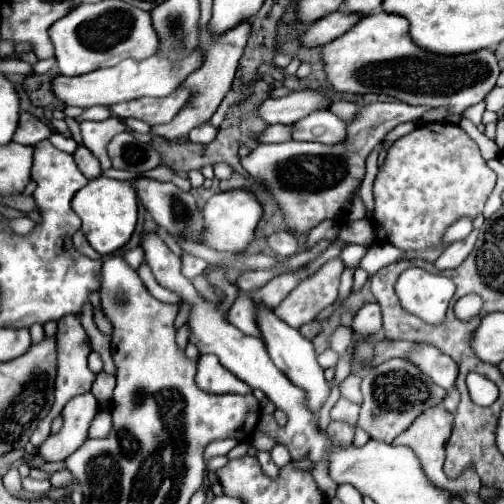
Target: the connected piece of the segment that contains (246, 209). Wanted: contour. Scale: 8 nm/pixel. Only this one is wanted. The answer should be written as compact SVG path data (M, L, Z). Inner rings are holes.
M234 190L234 192L218 192L214 194L204 210L204 228L202 228L202 242L218 252L230 252L230 254L242 254L250 242L254 240L254 230L258 220L262 218L262 206L250 192Z

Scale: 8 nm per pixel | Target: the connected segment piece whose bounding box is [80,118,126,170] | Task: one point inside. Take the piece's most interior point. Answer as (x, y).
(97, 135)

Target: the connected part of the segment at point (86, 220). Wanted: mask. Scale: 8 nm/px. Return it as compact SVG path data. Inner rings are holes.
M98 176L96 180L90 180L84 188L80 188L72 200L72 208L82 218L86 240L100 256L108 256L122 248L130 240L138 222L138 198L130 182L112 180L106 176Z

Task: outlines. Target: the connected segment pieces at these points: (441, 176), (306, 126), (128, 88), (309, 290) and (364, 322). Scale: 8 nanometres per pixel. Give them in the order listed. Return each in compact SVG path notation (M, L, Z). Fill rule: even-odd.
M428 122L410 134L398 138L386 152L384 166L374 180L374 230L380 240L404 250L410 258L434 262L442 254L442 234L460 216L476 218L484 210L484 202L494 186L494 174L488 170L486 160L480 156L476 142L458 126L450 122Z
M330 110L312 112L310 116L292 124L292 138L304 142L336 144L344 140L344 134L346 134L346 124Z
M198 46L188 58L184 58L184 62L178 62L178 64L170 64L168 58L164 58L162 54L154 54L152 58L146 58L144 62L124 60L114 68L100 68L100 70L80 74L80 76L58 74L52 78L52 92L66 106L78 106L78 108L90 108L98 104L112 106L118 102L144 98L144 96L168 96L176 86L180 86L180 82L184 82L184 78L192 70L196 70L196 66L200 66L200 60L202 60L202 52Z
M338 258L324 264L316 274L302 280L300 286L292 290L292 294L278 308L274 308L276 316L294 328L316 320L326 306L336 302L342 270L344 264Z
M376 302L372 304L364 304L358 314L354 316L352 322L352 330L356 334L376 334L382 328L382 314L380 314L380 306Z

